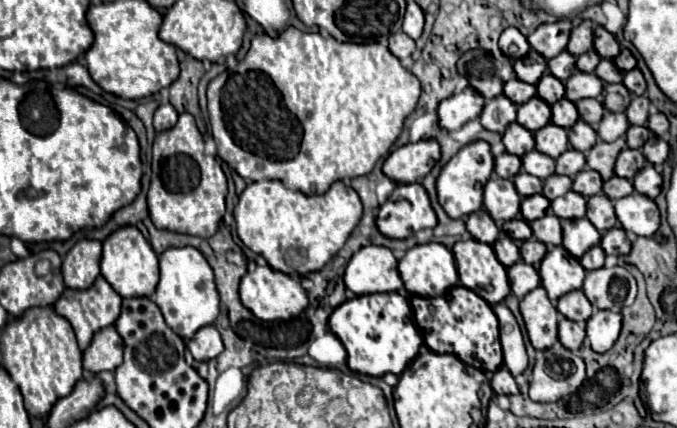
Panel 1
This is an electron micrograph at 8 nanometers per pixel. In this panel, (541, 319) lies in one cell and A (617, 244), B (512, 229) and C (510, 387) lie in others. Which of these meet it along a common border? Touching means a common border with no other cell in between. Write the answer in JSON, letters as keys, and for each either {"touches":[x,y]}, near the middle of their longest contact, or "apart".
{"A":"apart","B":"apart","C":"apart"}

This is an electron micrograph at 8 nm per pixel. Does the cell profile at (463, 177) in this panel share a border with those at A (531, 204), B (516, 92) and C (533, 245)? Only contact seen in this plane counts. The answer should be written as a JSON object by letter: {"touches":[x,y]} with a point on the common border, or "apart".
{"A":"apart","B":"apart","C":"apart"}

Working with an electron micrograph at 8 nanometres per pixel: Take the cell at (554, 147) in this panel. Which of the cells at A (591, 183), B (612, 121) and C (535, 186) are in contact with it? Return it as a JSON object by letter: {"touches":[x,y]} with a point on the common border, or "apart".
{"A":"apart","B":"apart","C":"apart"}

